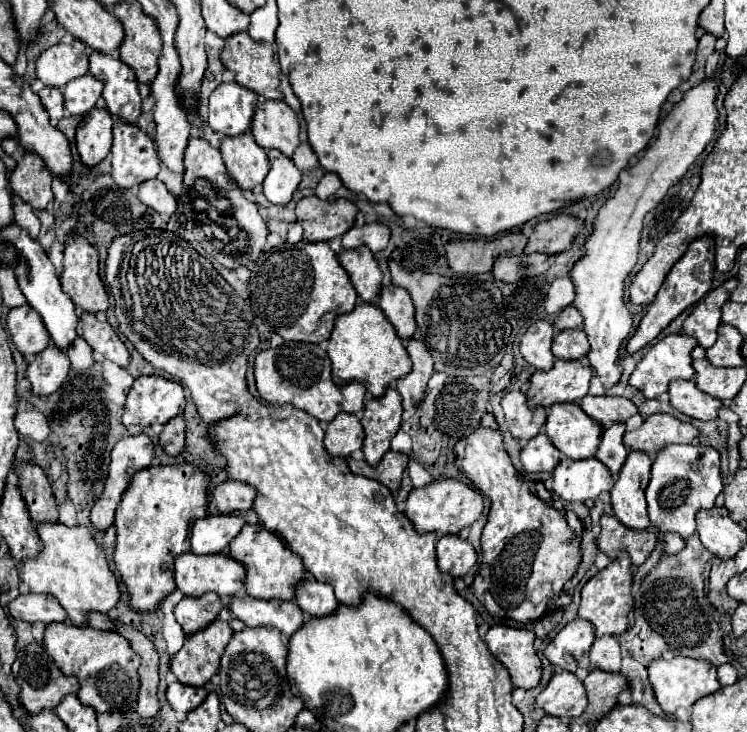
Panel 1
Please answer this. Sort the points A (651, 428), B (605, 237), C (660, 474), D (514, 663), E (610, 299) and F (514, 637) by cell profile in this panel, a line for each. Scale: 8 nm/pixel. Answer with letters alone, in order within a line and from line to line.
A
B E
C
D F

